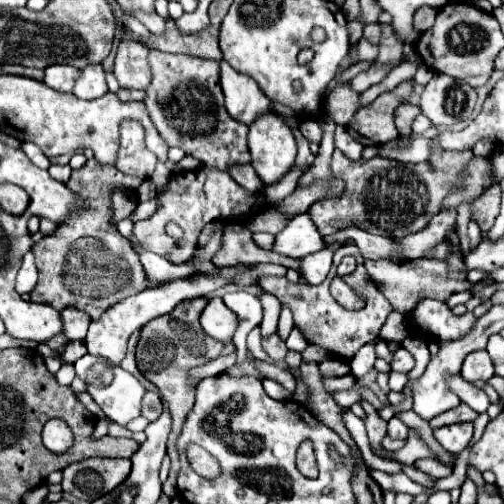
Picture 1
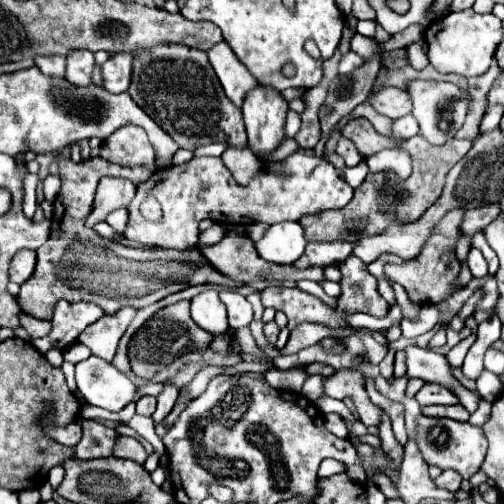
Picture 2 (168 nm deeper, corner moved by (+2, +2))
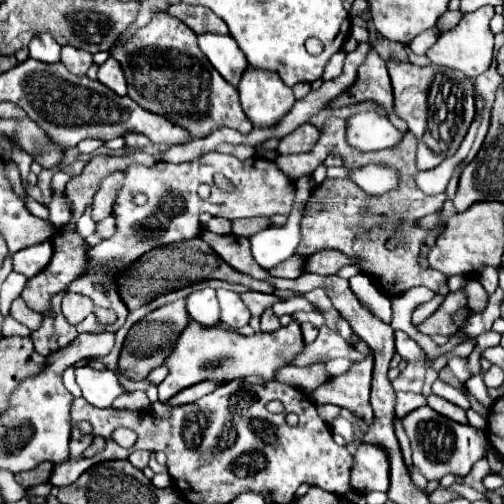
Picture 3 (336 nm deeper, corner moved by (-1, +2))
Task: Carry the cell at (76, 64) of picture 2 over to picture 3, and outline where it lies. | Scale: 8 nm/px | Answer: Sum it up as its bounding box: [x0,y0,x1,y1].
[61,46,93,76]

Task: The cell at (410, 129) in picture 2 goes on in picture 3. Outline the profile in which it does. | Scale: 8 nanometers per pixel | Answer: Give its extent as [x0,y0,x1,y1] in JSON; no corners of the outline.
[347,110,401,152]

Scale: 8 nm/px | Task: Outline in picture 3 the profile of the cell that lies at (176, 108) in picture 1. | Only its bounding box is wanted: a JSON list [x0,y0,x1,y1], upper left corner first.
[109,10,253,138]

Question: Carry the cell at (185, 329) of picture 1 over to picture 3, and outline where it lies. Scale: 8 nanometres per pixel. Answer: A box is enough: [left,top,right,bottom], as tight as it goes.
[119,300,189,380]

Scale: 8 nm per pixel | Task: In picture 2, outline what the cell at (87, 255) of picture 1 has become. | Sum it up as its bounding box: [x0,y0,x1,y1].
[18,156,242,320]

